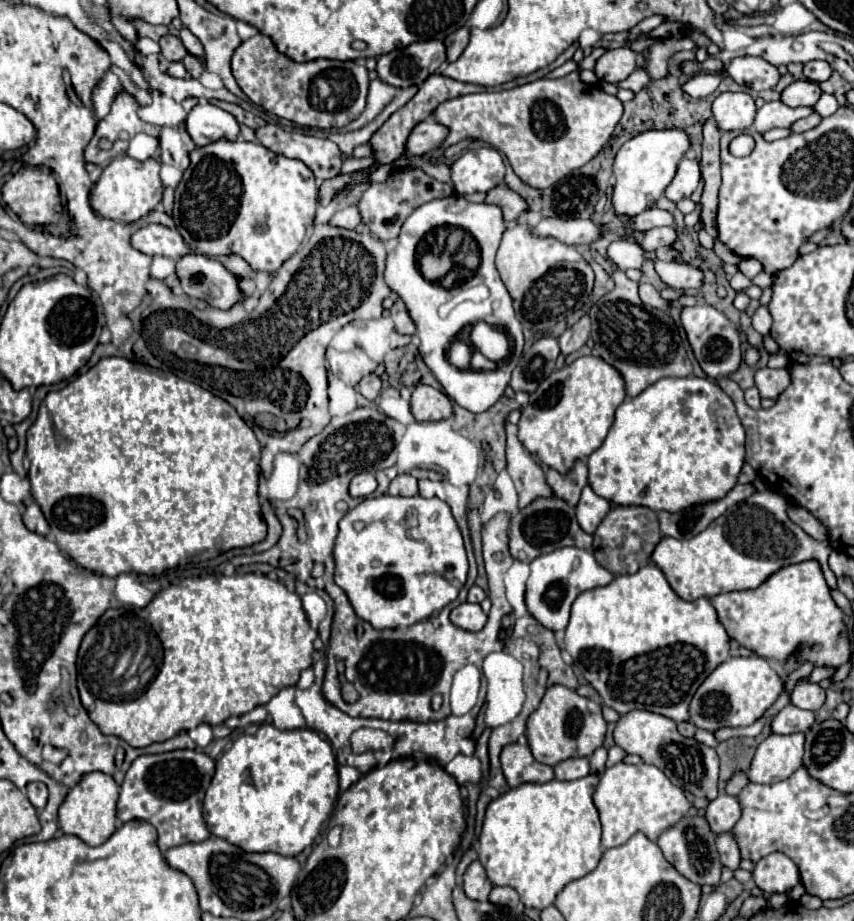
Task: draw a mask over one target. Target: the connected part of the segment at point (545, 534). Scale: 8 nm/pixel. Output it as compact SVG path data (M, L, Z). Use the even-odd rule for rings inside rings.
M554 494L550 498L536 498L526 508L518 510L518 514L510 520L508 548L512 558L522 562L532 562L536 556L548 554L562 546L576 546L584 550L592 548L592 534L580 528L580 524L576 522L574 508L566 500L560 500Z

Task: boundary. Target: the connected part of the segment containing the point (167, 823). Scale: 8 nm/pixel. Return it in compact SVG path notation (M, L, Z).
M172 750L164 754L140 756L132 762L130 770L124 776L118 798L118 818L128 820L146 820L158 830L158 846L162 852L168 848L202 842L210 836L204 816L202 816L202 798L214 776L214 760L196 750Z

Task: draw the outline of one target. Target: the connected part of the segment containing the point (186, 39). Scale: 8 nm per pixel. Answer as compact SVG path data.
M182 26L182 30L180 30L180 40L184 42L184 46L186 46L186 50L188 50L190 54L194 54L196 58L202 58L204 48L202 48L200 40L198 40L192 32L188 32L188 28L184 28L184 26Z

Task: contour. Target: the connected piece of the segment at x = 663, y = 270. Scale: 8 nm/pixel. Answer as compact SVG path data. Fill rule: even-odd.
M656 260L656 272L674 290L688 290L688 288L700 290L704 284L704 272L690 264L674 264L674 262Z

